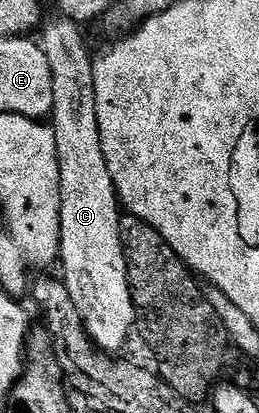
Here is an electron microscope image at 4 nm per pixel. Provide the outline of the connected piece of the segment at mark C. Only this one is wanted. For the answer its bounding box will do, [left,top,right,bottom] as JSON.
[39,17,137,353]

